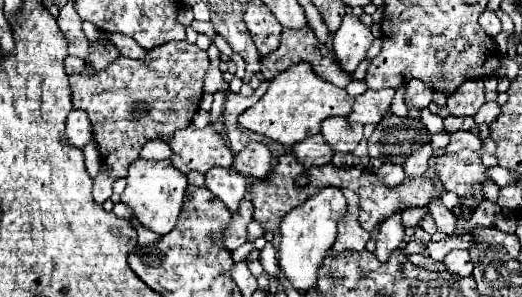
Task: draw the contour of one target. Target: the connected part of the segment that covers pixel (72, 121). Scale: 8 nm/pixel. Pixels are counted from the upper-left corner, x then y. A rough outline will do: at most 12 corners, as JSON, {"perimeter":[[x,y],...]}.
{"perimeter":[[71,109],[65,137],[83,147],[91,139],[89,115]]}

